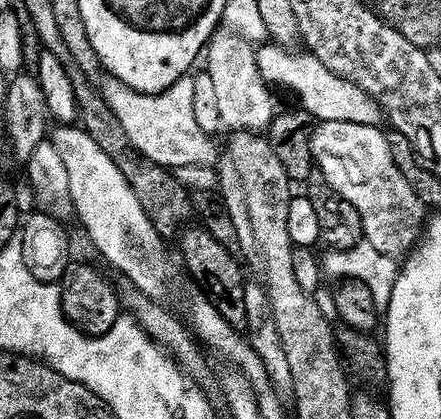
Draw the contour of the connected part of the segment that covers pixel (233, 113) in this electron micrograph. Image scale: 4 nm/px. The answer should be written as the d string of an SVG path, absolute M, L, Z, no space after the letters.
M221 28L214 31L212 37L206 43L206 56L207 66L205 66L205 72L211 76L211 80L214 82L214 93L217 97L222 127L229 132L268 131L270 122L275 115L275 109L273 109L273 100L269 96L269 93L271 93L270 87L258 71L256 49L244 38L238 37L232 31Z

